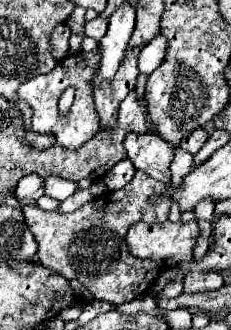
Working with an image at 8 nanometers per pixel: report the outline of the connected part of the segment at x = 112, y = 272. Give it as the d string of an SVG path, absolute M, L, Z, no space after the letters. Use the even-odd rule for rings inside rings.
M137 170L133 180L125 188L105 192L103 196L93 198L91 202L77 208L73 214L59 214L57 210L45 212L37 206L23 206L23 214L31 232L35 234L35 240L39 242L37 258L43 266L57 270L67 280L81 282L91 294L95 294L97 300L125 304L145 294L159 276L159 266L153 260L141 260L131 256L125 234L129 226L139 220L165 222L169 206L171 198L167 196L167 186ZM73 242L75 254L71 254Z

